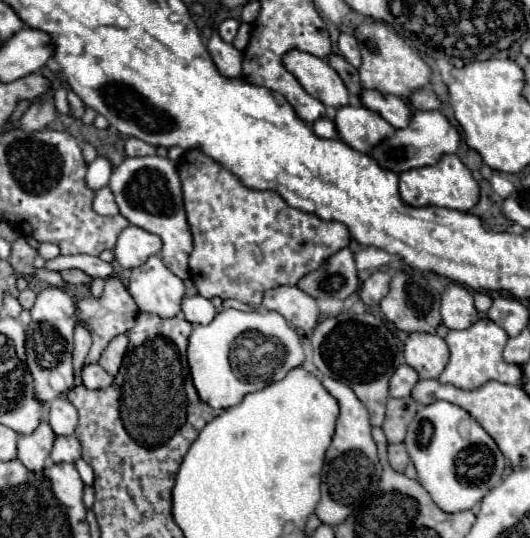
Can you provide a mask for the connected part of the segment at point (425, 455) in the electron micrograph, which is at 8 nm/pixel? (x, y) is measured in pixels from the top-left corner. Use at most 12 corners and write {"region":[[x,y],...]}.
{"region":[[449,401],[417,409],[405,447],[445,513],[501,481],[505,457]]}

